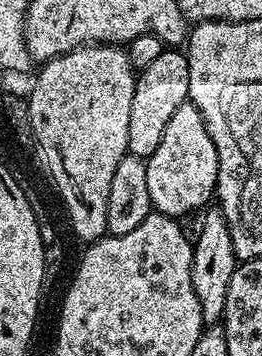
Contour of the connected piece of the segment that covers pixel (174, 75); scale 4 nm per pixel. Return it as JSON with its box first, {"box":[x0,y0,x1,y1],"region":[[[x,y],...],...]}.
{"box":[127,49,188,160],"region":[[[167,49],[159,53],[151,65],[140,68],[136,80],[135,93],[131,97],[131,125],[127,125],[128,154],[146,160],[151,153],[155,153],[155,149],[159,149],[159,141],[163,141],[163,133],[172,115],[178,111],[179,105],[188,100],[188,54],[181,49]]]}

